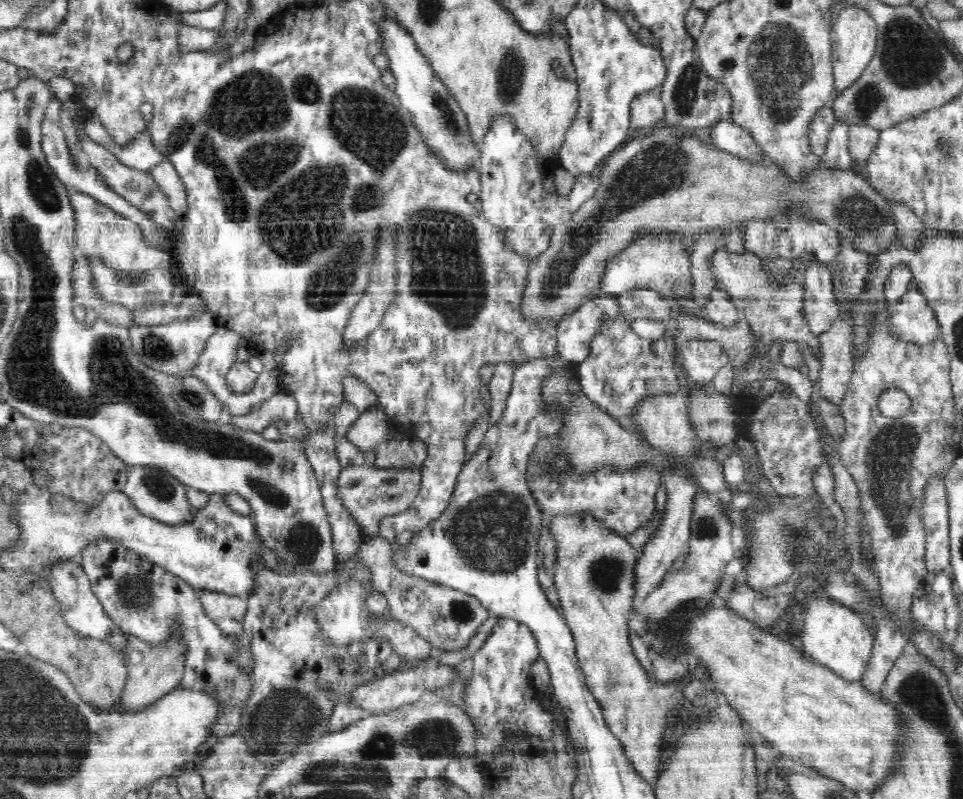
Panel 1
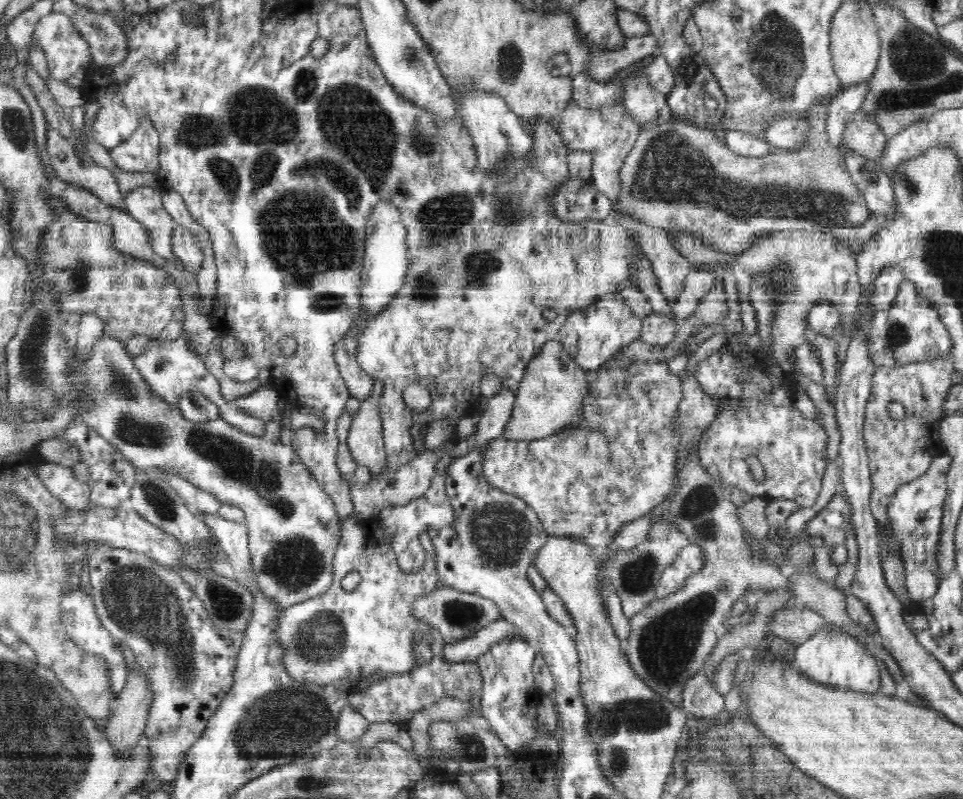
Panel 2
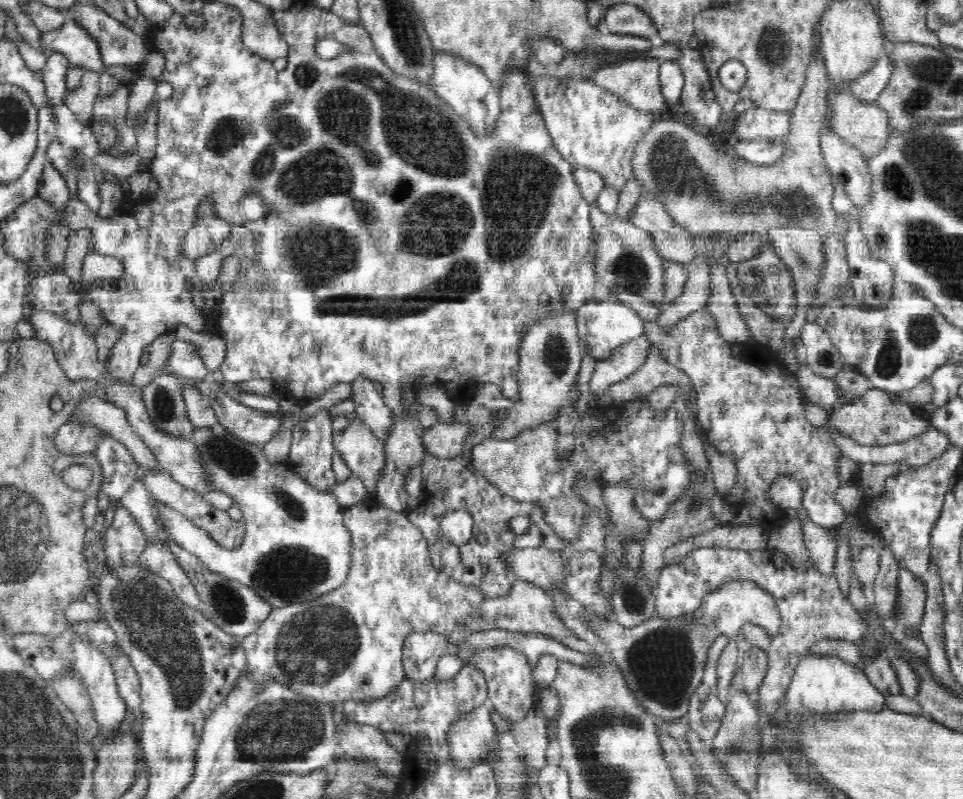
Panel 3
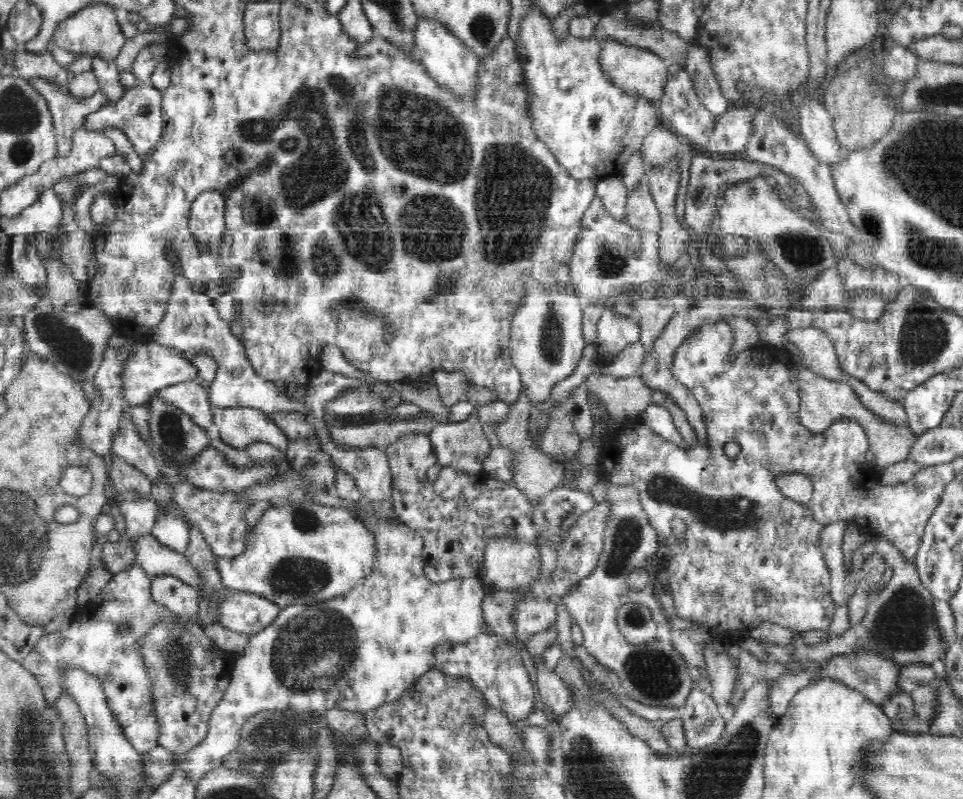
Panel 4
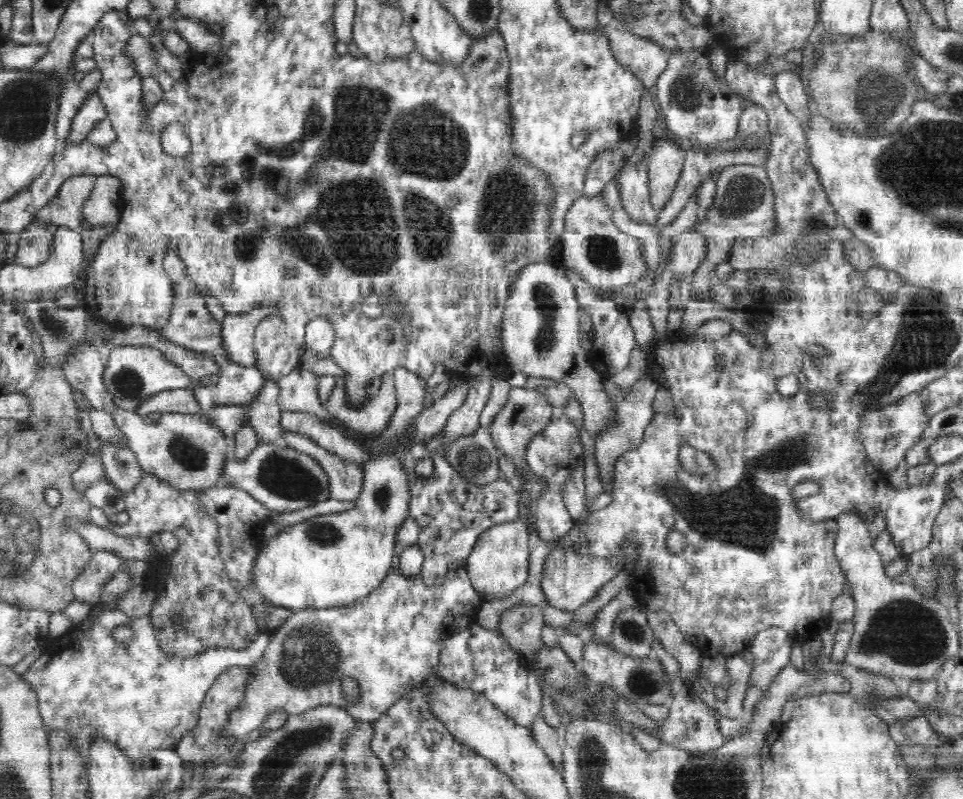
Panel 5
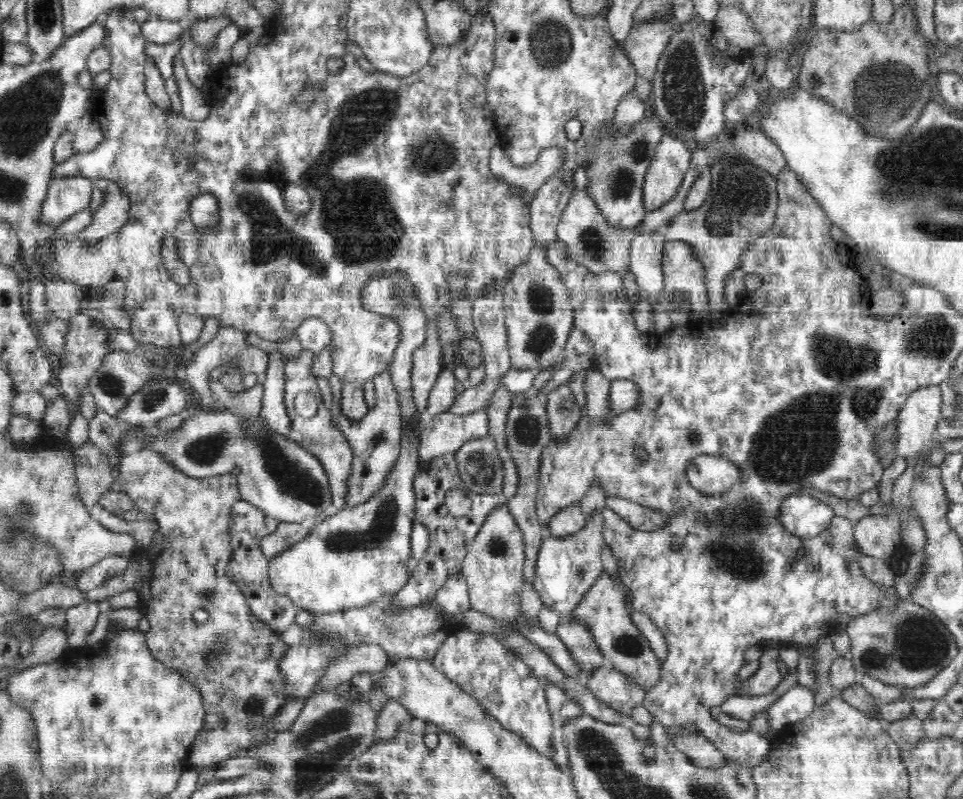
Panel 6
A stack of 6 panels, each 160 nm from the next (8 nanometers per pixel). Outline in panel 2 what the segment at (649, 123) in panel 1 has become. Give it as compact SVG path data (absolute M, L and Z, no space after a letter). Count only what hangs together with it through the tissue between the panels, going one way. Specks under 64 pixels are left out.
M631 75L623 82L623 105L637 123L643 125L656 120L666 104L667 95L654 89L648 79Z

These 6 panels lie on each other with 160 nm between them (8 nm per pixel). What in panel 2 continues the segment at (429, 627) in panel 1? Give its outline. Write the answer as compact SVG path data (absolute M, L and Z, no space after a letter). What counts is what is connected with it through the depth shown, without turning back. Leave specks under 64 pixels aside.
M446 585L426 594L426 596L418 596L416 602L412 604L412 613L416 618L426 621L434 630L438 630L445 643L453 643L468 638L474 632L488 626L490 622L503 618L500 608L494 601L479 594L462 592Z

